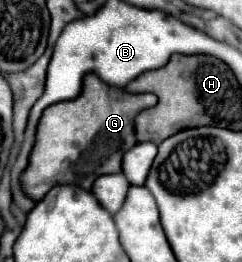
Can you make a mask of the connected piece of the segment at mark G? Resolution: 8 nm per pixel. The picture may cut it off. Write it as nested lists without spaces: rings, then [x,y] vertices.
[[[87,74],[83,92],[75,100],[53,104],[43,112],[29,166],[21,176],[25,194],[41,200],[57,184],[79,184],[91,190],[99,176],[121,172],[123,154],[137,144],[135,116],[155,104],[155,94],[131,94],[105,84],[95,74]]]

